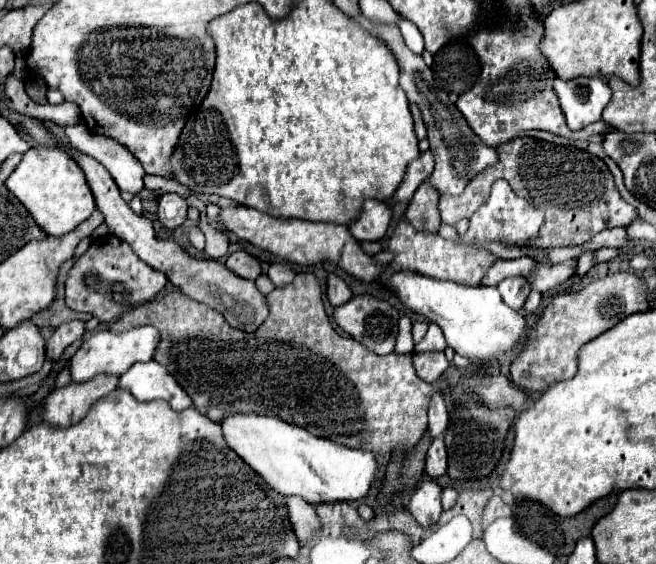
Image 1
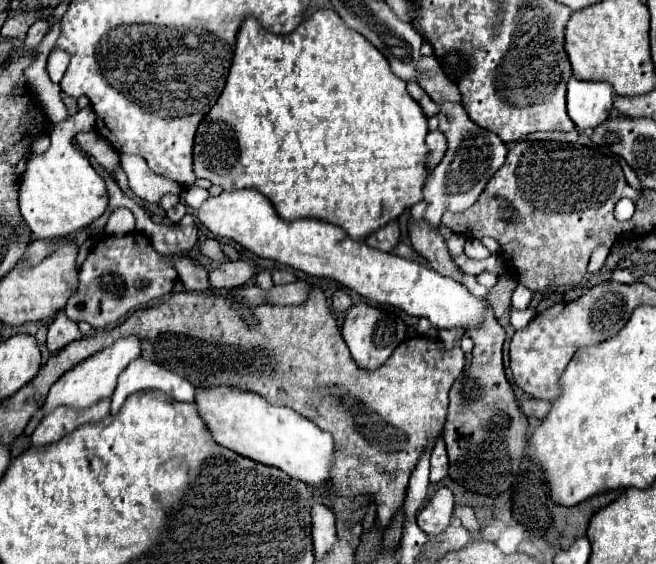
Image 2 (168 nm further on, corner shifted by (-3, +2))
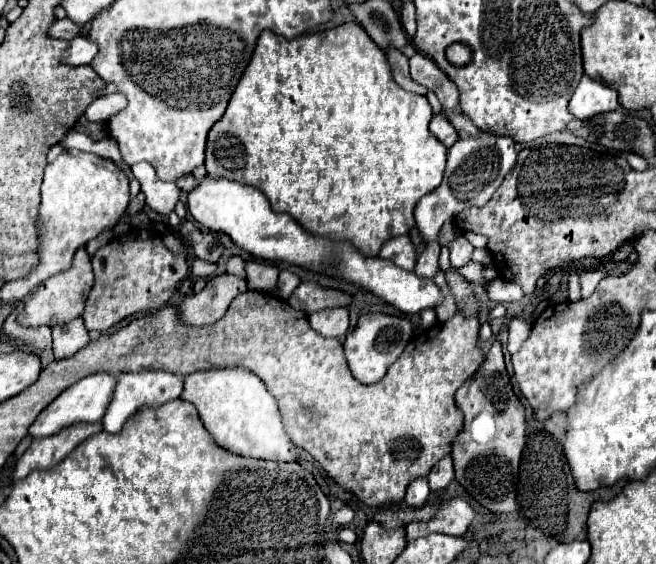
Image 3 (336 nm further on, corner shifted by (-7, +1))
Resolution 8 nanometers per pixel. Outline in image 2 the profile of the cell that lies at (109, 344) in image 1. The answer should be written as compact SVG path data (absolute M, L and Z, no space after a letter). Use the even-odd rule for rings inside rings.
M135 335L129 337L121 337L117 339L111 347L97 351L95 355L87 357L85 361L77 363L75 367L71 367L71 371L63 373L51 387L47 401L45 401L45 413L49 413L51 409L59 407L59 405L67 405L67 407L89 407L93 403L97 403L99 399L111 397L117 385L117 377L119 373L133 361L141 357L141 339Z

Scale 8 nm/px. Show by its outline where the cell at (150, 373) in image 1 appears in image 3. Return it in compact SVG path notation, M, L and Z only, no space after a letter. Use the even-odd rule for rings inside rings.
M141 370L141 372L119 374L111 402L109 402L109 408L101 420L103 430L109 434L121 432L125 422L129 418L133 418L141 408L163 406L165 402L179 398L181 390L183 390L183 376L179 376L179 374L171 374L171 372L163 372L163 370Z

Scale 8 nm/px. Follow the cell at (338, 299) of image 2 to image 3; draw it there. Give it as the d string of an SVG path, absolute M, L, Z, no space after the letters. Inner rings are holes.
M329 308L321 312L313 312L307 316L311 328L327 338L343 340L349 330L349 310L347 308Z

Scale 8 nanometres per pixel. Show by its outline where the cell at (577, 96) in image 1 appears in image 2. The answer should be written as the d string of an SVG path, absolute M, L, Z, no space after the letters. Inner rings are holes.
M571 77L567 83L567 111L579 127L597 127L609 119L613 103L613 87L601 81L579 81Z

